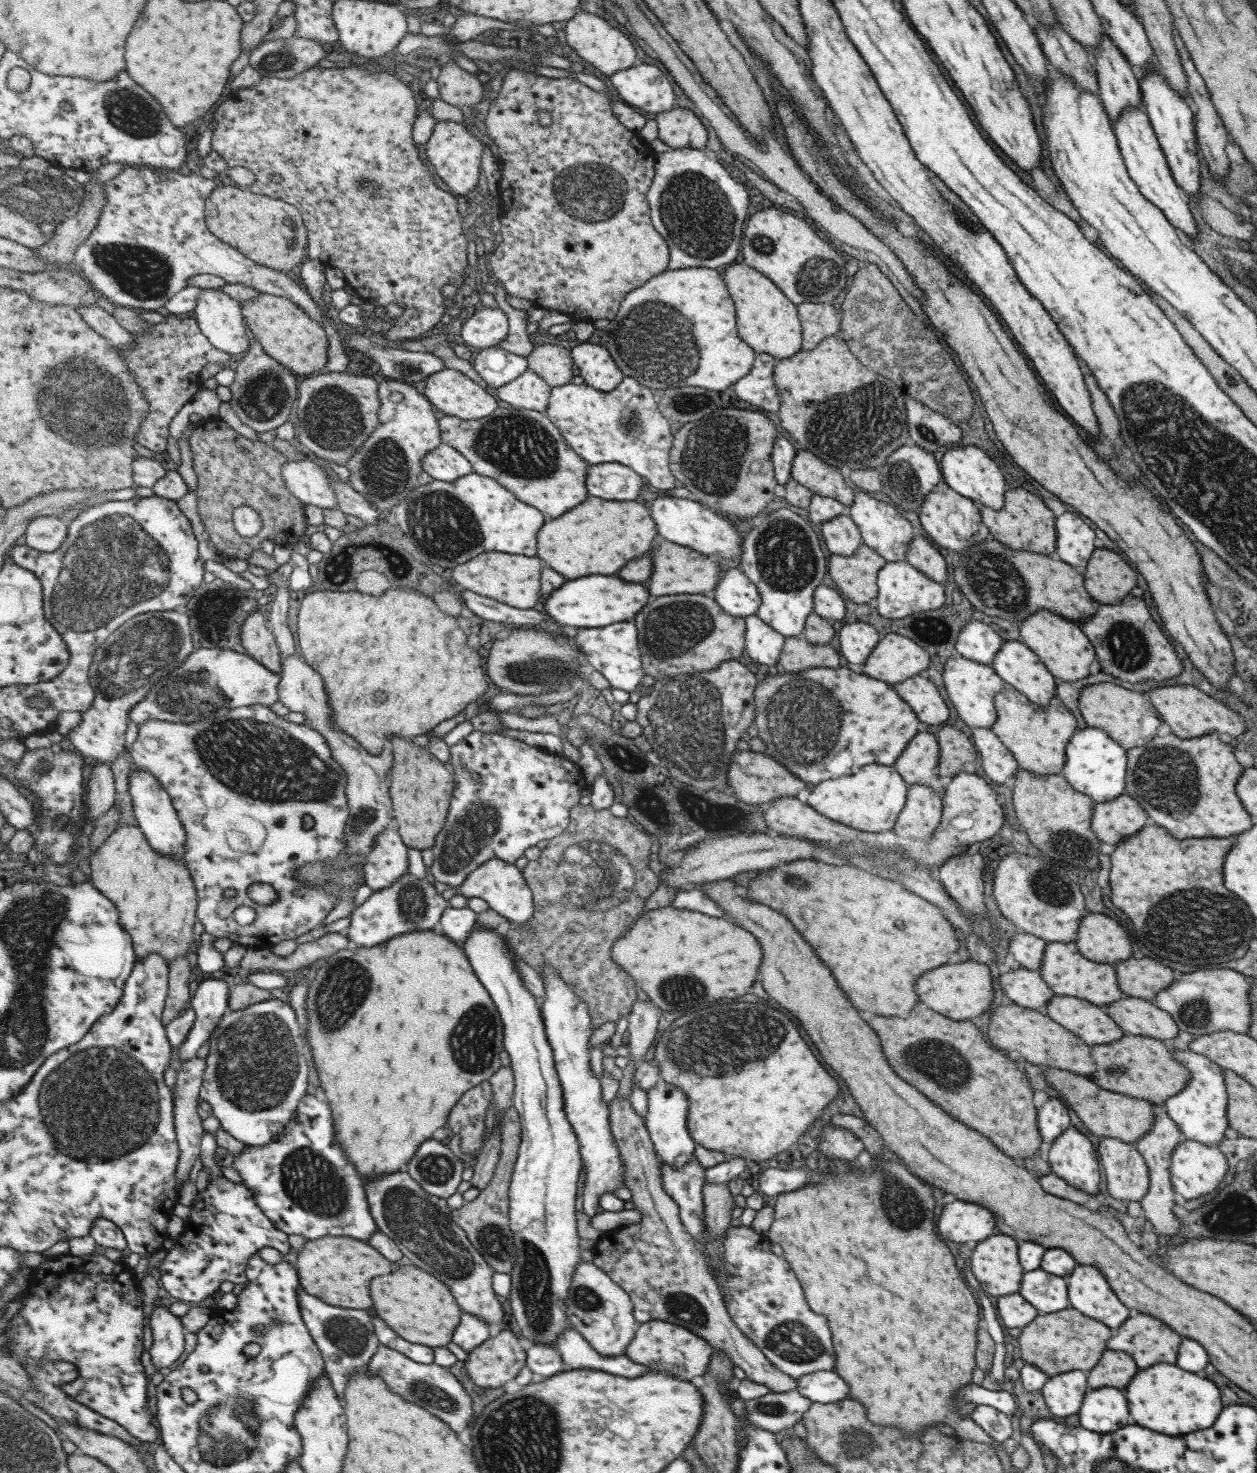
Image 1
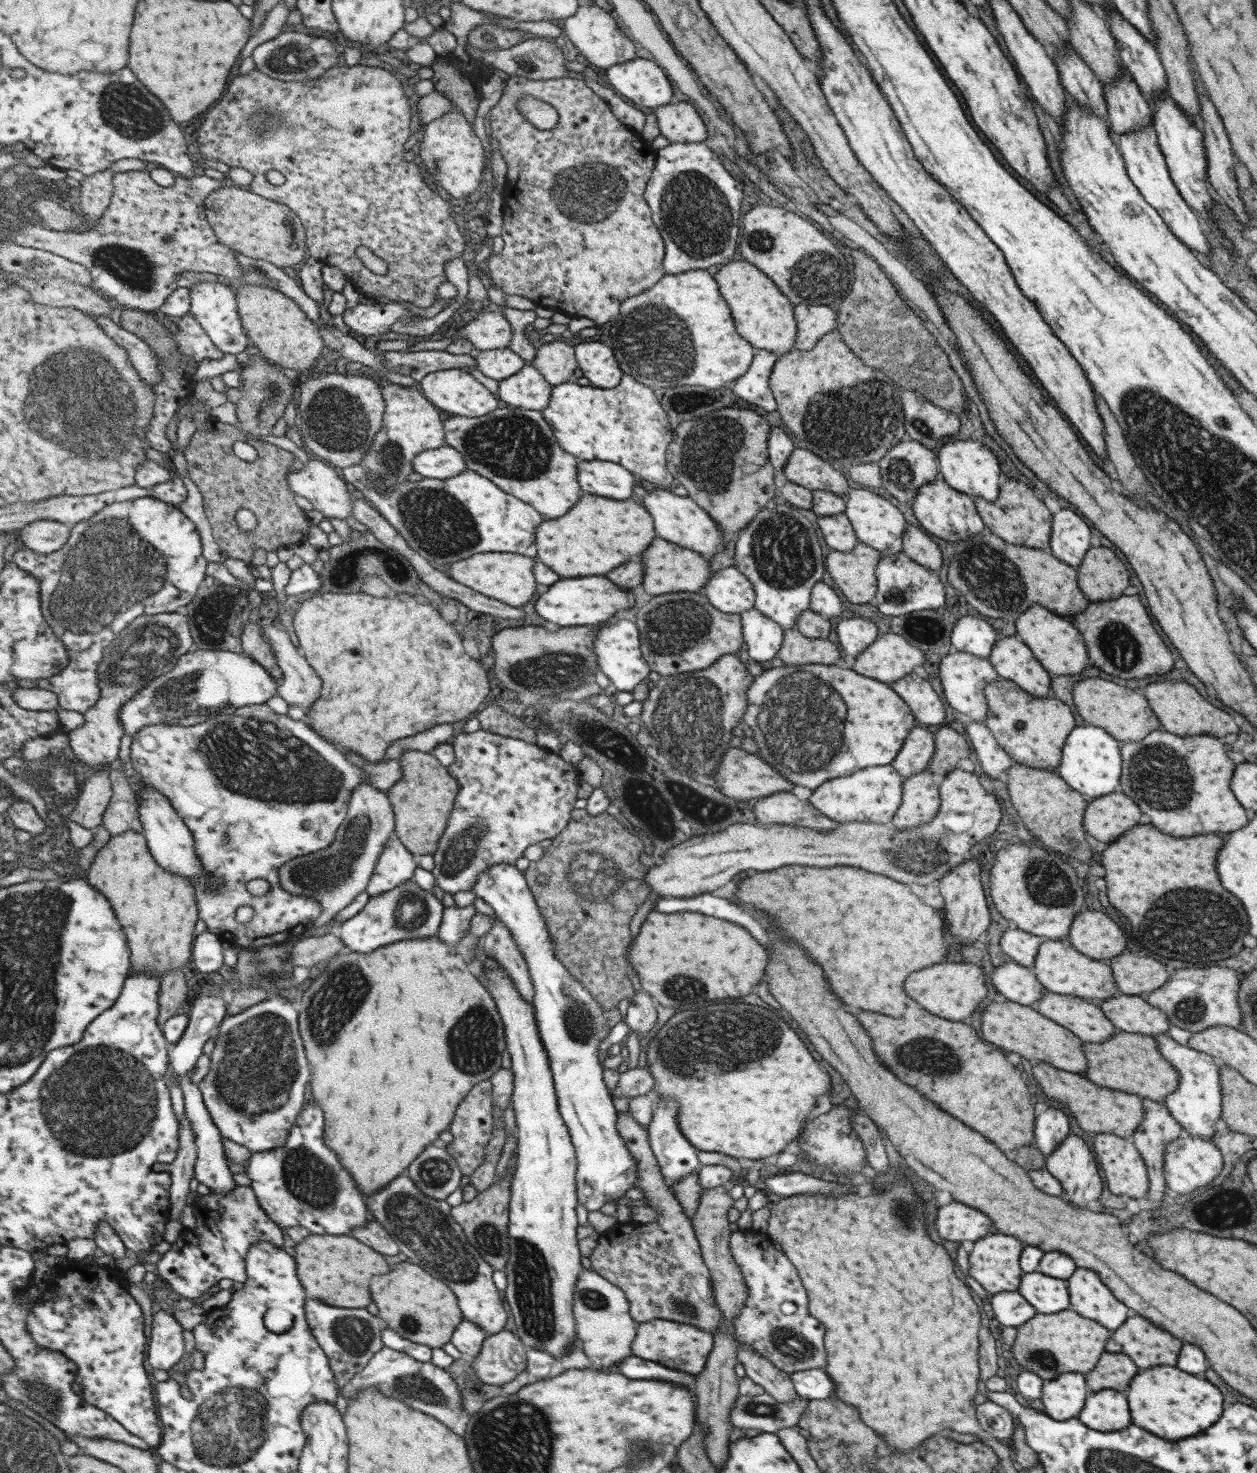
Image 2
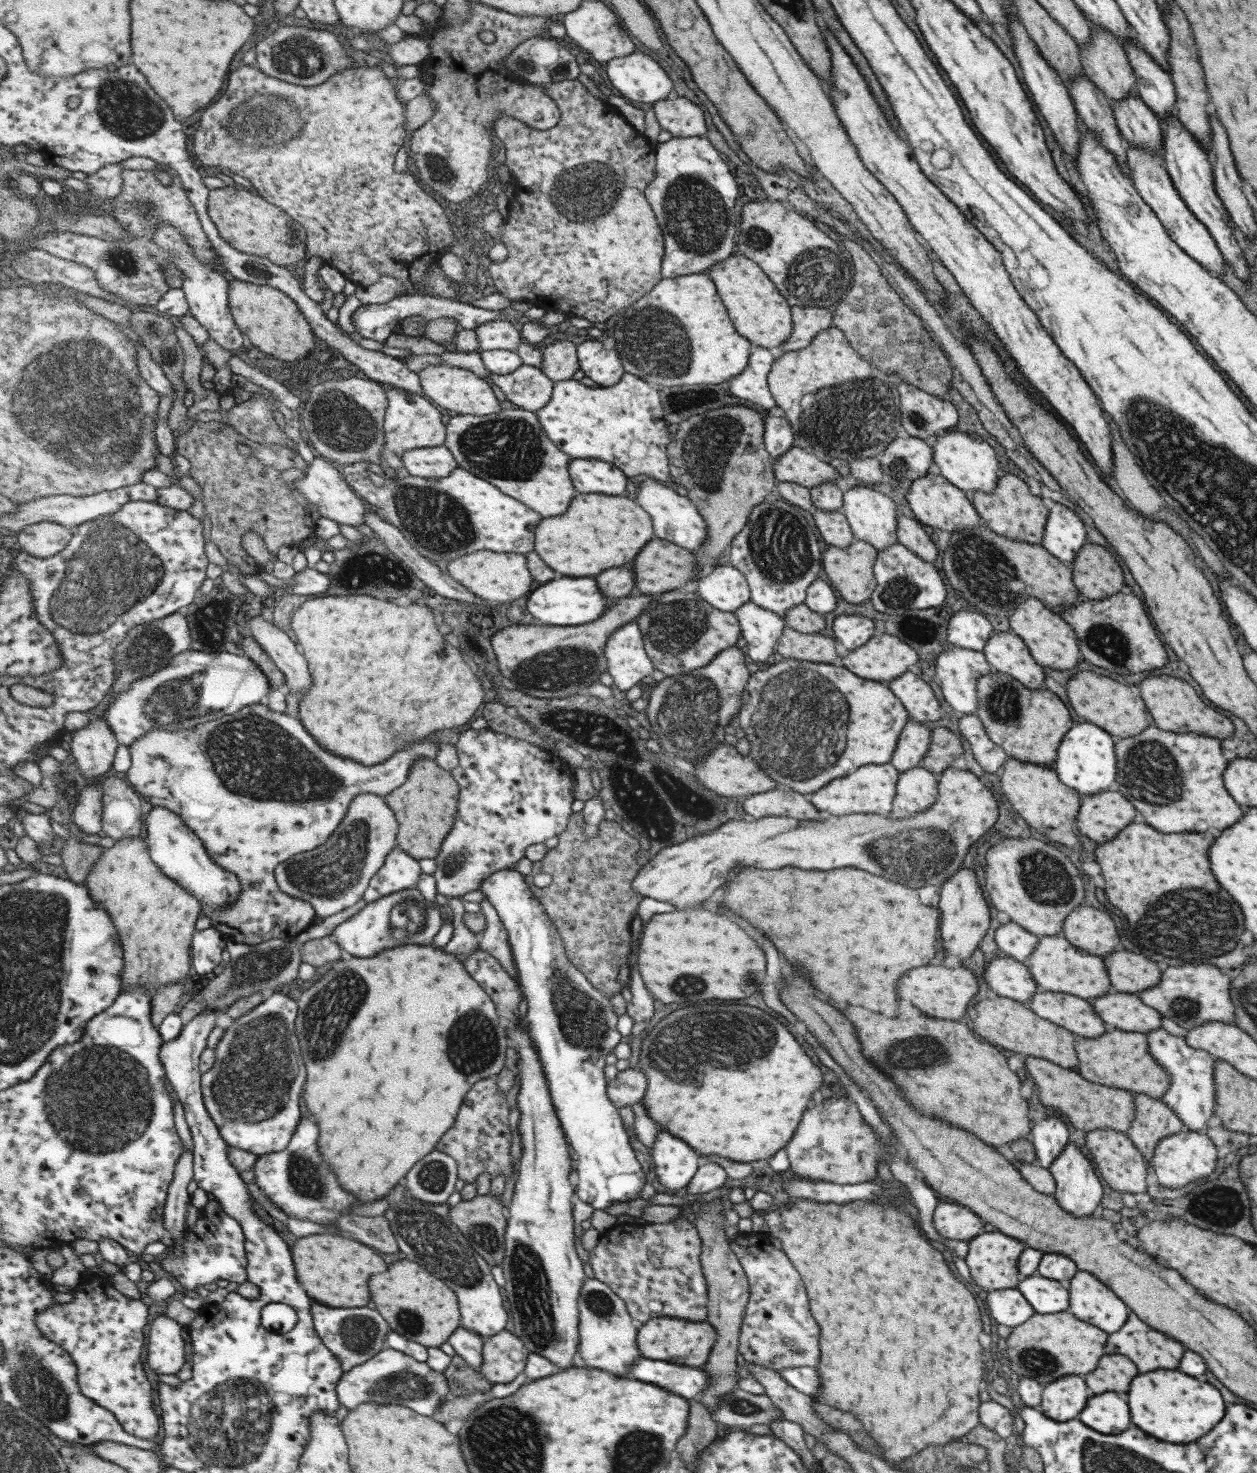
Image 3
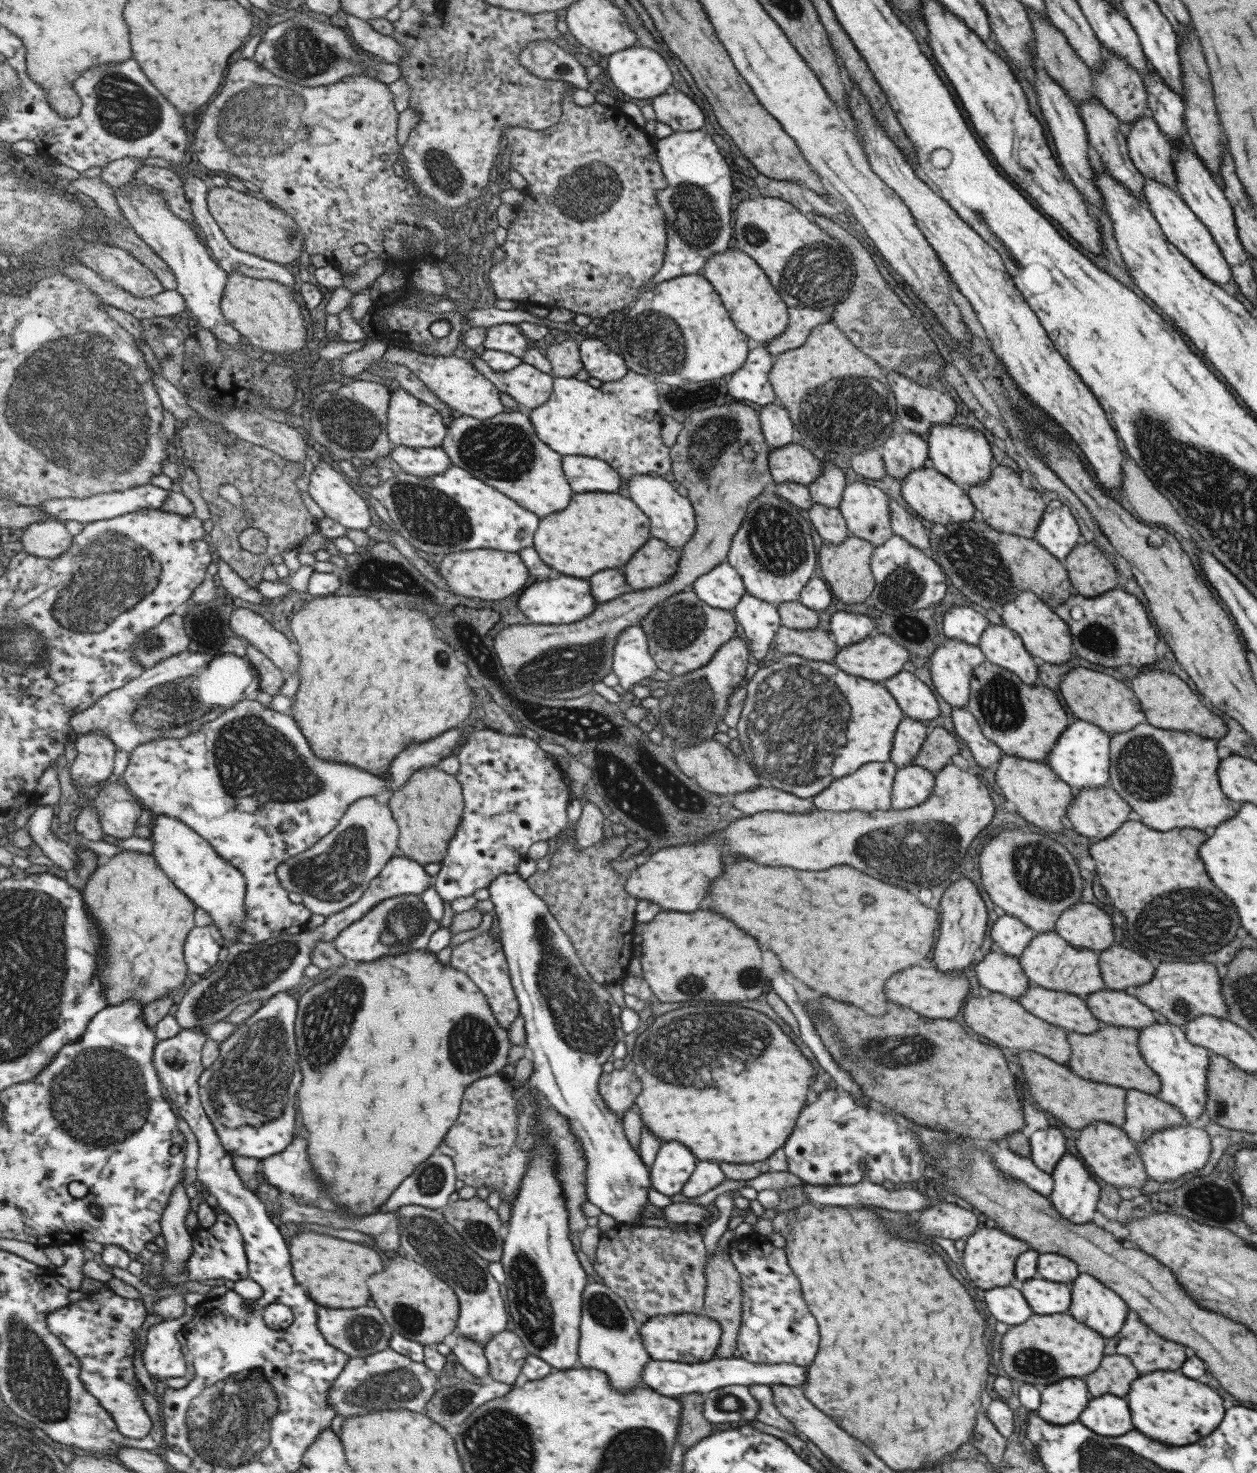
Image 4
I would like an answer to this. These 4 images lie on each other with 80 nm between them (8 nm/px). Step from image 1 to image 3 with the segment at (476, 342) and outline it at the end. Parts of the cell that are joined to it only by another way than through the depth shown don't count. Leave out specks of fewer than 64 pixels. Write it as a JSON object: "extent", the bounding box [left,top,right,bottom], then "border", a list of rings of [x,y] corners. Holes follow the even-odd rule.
{"extent":[474,320,524,352],"border":[[[493,320],[485,325],[474,328],[480,351],[504,350],[518,352],[524,338],[507,320]]]}

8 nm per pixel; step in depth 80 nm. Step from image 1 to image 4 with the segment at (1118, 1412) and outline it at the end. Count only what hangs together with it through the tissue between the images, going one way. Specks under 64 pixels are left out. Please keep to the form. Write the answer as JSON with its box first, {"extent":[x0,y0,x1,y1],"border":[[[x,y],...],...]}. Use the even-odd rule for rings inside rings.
{"extent":[1078,1394,1131,1436],"border":[[[1101,1394],[1087,1402],[1087,1406],[1079,1414],[1078,1421],[1101,1436],[1119,1436],[1131,1430],[1129,1408],[1123,1398],[1113,1394]]]}

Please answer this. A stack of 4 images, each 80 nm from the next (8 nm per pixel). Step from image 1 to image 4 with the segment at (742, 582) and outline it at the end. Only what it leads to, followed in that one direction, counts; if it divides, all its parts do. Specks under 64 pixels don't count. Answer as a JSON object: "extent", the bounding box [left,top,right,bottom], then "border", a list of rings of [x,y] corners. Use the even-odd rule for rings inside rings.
{"extent":[693,563,746,610],"border":[[[719,563],[693,583],[693,592],[707,606],[733,610],[746,593],[741,575],[729,563]]]}

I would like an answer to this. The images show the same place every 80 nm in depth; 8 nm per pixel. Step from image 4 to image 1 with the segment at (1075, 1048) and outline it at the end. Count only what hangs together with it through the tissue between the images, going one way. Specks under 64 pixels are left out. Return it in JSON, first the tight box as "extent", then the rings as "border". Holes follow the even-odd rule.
{"extent":[1089,1034,1189,1105],"border":[[[1124,1034],[1117,1042],[1090,1047],[1089,1054],[1093,1064],[1095,1064],[1095,1072],[1090,1078],[1098,1087],[1105,1090],[1123,1093],[1133,1098],[1146,1100],[1153,1105],[1160,1105],[1170,1096],[1183,1090],[1189,1077],[1188,1070],[1177,1060],[1171,1058],[1173,1057],[1171,1053],[1168,1044],[1164,1041],[1151,1037]]]}

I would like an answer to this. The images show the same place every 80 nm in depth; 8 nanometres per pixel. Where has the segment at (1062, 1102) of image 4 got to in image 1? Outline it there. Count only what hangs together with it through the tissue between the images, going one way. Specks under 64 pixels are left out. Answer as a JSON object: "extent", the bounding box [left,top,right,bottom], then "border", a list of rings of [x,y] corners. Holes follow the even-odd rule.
{"extent":[1043,1068,1154,1144],"border":[[[1043,1068],[1049,1086],[1057,1092],[1064,1104],[1075,1112],[1083,1127],[1092,1135],[1115,1138],[1121,1142],[1135,1144],[1147,1131],[1151,1131],[1154,1122],[1152,1103],[1133,1098],[1123,1093],[1098,1087],[1091,1078],[1073,1074],[1068,1070]]]}

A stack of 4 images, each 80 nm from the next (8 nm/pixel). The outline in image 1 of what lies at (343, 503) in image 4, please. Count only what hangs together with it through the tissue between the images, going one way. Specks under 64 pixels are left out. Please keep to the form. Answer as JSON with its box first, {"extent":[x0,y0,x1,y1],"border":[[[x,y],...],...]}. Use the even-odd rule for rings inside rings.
{"extent":[282,458,340,509],"border":[[[305,458],[302,461],[287,461],[282,468],[287,488],[303,503],[321,509],[340,509],[338,495],[331,484],[327,470]]]}

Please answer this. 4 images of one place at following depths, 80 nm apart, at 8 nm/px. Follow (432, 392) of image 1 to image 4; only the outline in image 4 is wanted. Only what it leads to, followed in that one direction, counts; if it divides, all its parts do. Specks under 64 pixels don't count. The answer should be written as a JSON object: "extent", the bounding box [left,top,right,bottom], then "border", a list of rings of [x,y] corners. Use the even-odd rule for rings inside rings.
{"extent":[383,346,507,419],"border":[[[390,346],[383,357],[391,362],[408,366],[415,374],[418,374],[423,382],[426,382],[435,396],[438,396],[450,408],[461,412],[463,415],[486,419],[507,411],[505,404],[501,402],[498,387],[484,374],[481,374],[465,354],[460,356],[433,356],[411,351],[409,348]]]}

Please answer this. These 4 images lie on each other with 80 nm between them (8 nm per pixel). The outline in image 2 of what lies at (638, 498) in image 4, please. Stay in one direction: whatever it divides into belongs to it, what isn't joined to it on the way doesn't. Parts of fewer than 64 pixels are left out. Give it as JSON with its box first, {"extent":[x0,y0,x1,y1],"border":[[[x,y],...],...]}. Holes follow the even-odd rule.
{"extent":[643,486,727,556],"border":[[[650,486],[649,493],[643,498],[643,504],[654,518],[656,533],[668,542],[703,556],[713,556],[725,549],[727,541],[721,537],[714,519],[707,516],[706,511],[694,499],[677,496],[672,489]]]}

